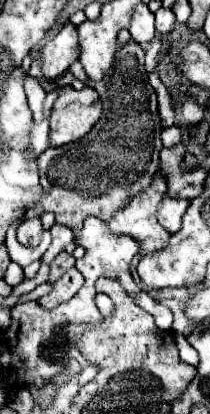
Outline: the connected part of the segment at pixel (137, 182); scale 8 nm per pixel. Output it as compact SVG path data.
M130 41L120 47L112 69L100 81L88 81L104 101L100 121L92 127L84 139L68 143L64 147L48 147L40 153L40 185L44 189L40 201L32 207L32 217L52 211L56 221L74 231L74 239L80 239L80 229L86 217L98 215L108 221L136 191L144 191L152 183L152 175L158 171L160 141L160 115L156 93L148 83L144 69L144 51L138 43Z

